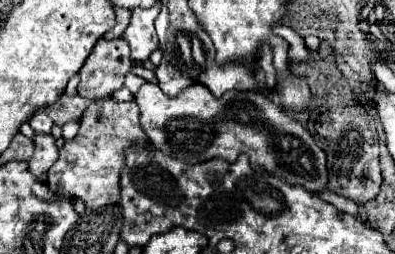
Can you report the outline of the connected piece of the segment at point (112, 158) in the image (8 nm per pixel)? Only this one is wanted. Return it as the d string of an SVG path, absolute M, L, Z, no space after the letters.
M95 100L85 110L77 136L65 142L65 146L59 152L59 160L51 168L51 174L47 174L49 190L59 198L63 198L65 194L71 200L81 200L89 210L117 204L119 174L125 162L123 152L131 144L147 144L147 138L143 138L143 130L139 126L139 108L135 106L135 100Z

